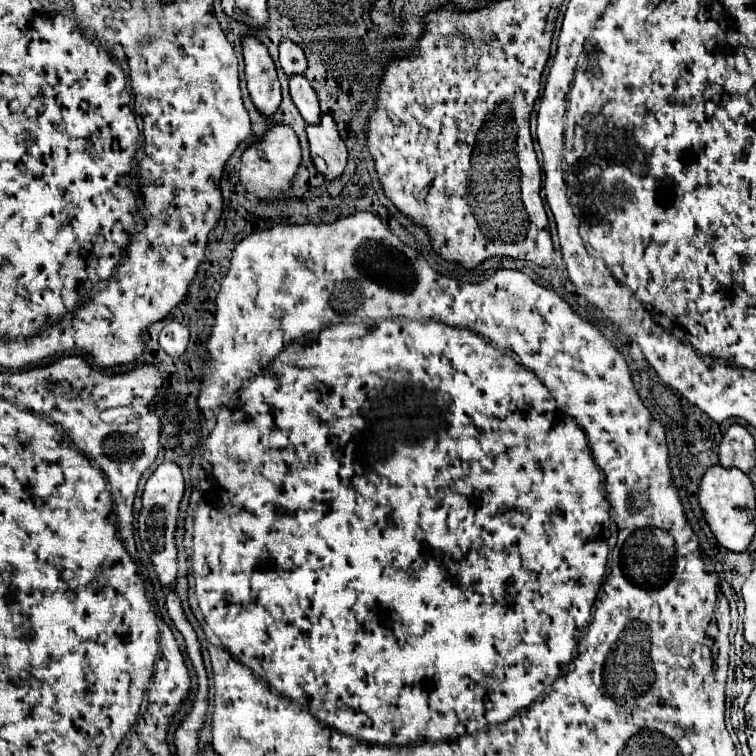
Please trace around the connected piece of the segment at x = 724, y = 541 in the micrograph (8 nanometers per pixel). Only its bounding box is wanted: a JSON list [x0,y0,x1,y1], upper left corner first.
[699,464,755,552]

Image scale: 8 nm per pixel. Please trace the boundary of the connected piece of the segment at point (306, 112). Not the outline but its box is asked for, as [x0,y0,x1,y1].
[289,76,321,126]

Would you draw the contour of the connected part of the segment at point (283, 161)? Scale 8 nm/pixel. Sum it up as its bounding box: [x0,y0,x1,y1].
[241,126,301,202]

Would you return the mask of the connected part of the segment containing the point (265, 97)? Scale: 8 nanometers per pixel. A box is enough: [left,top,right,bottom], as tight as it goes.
[243,38,281,116]

